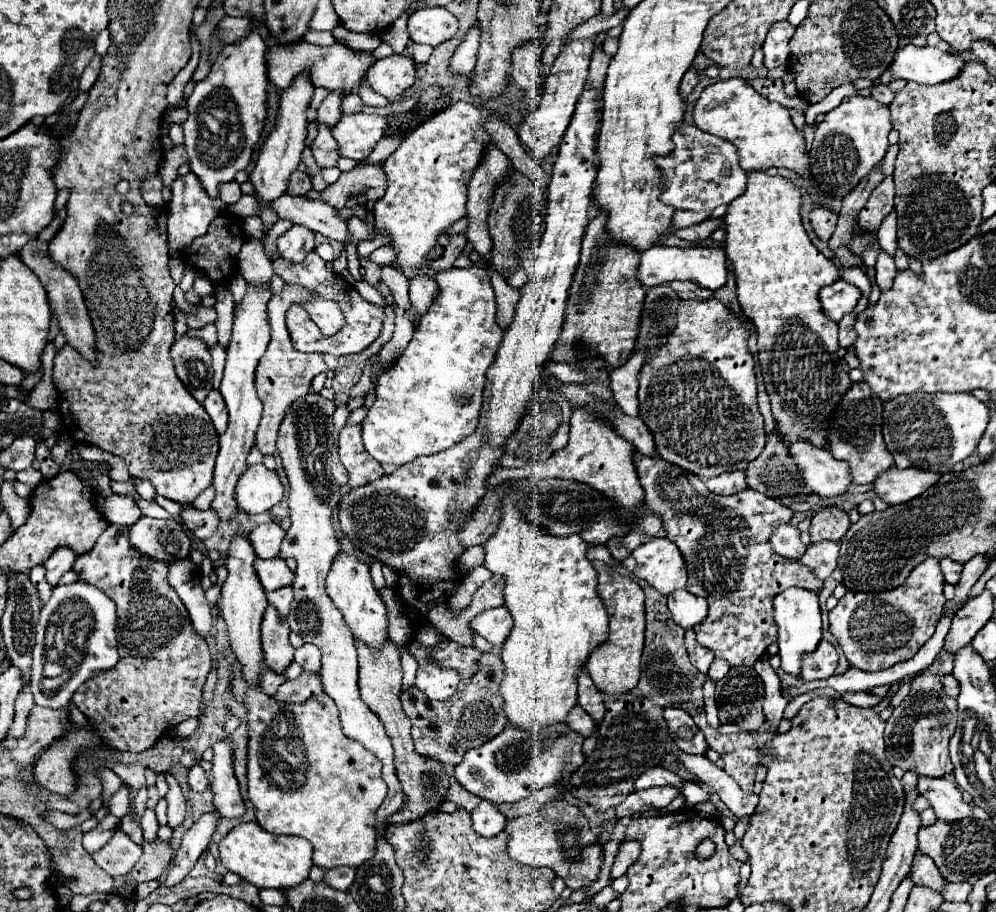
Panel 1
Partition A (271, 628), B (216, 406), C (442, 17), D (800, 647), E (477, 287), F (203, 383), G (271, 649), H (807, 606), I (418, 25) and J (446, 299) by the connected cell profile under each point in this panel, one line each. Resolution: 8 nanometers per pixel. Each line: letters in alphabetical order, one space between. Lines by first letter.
A G
B
C I
D H
E J
F

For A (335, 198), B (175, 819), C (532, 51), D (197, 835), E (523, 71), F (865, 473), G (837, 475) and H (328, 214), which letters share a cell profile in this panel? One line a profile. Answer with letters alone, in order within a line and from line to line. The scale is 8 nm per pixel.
A
B
C E
D
F
G
H

